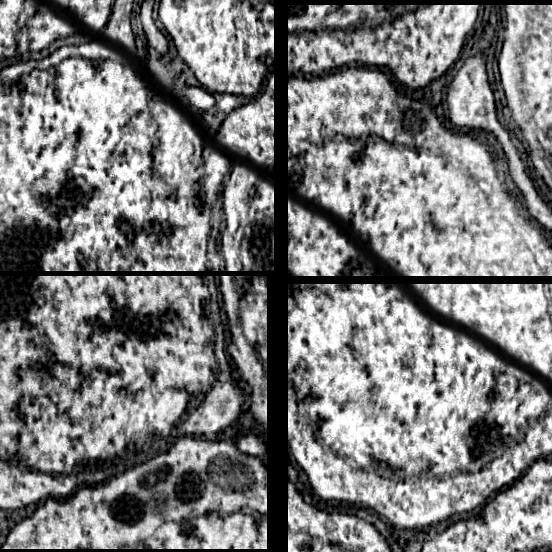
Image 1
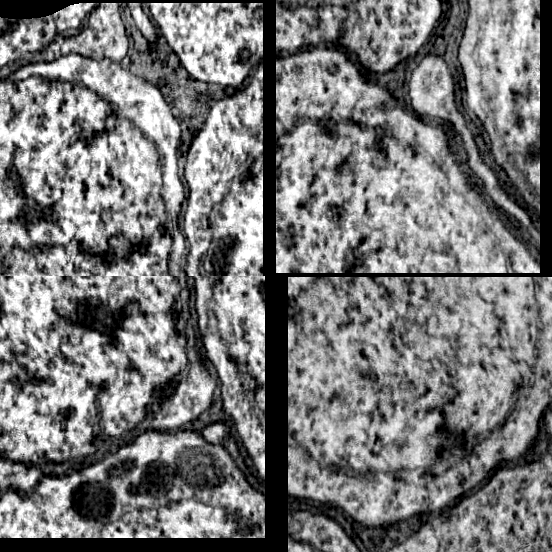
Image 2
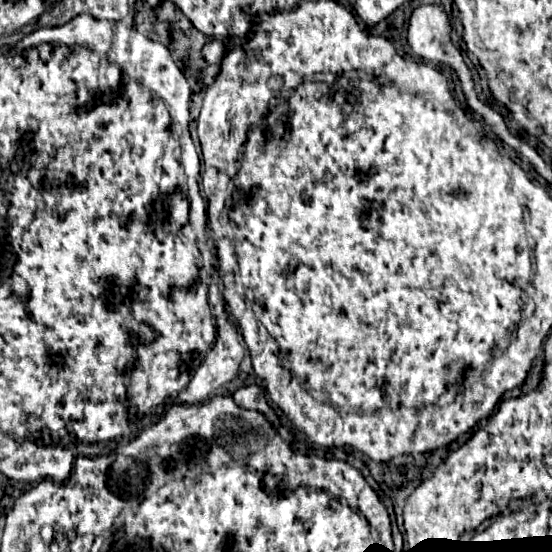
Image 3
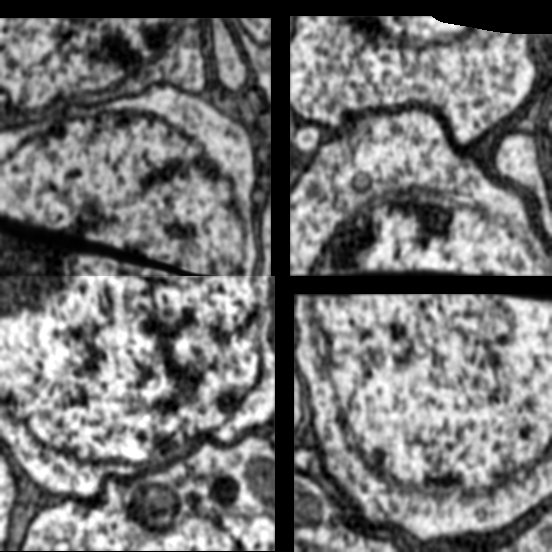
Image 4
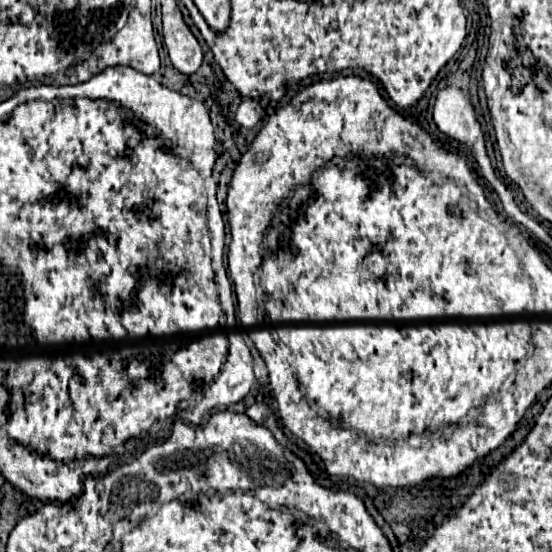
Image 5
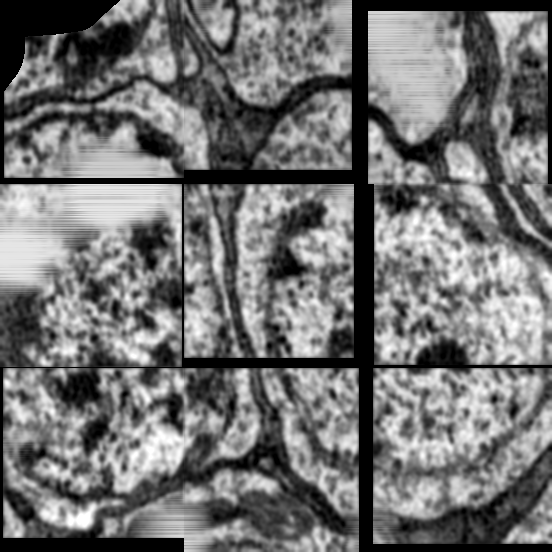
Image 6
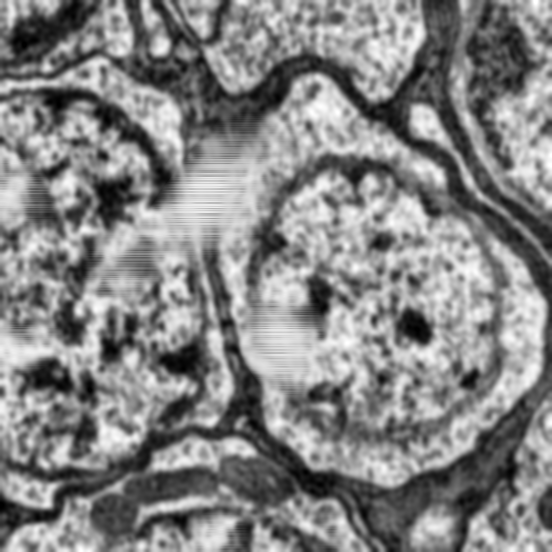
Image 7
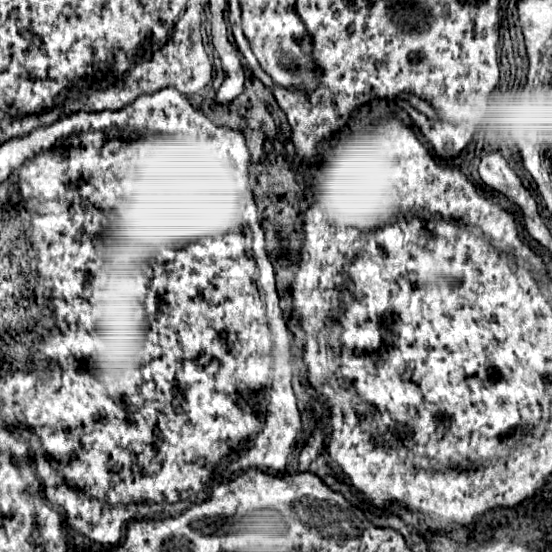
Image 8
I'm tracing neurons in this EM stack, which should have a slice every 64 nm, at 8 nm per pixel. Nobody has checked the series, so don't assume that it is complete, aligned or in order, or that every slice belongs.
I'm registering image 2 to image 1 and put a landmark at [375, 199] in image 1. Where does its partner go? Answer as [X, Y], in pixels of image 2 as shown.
[345, 176]

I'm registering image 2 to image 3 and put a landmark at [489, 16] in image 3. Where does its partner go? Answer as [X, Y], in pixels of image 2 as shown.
[489, 80]

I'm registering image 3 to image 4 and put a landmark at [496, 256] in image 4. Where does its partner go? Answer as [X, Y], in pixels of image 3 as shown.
[419, 136]

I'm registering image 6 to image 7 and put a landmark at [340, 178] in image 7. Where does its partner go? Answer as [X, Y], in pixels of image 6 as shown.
[385, 210]

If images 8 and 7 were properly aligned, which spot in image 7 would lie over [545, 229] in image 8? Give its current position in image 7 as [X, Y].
[474, 185]

